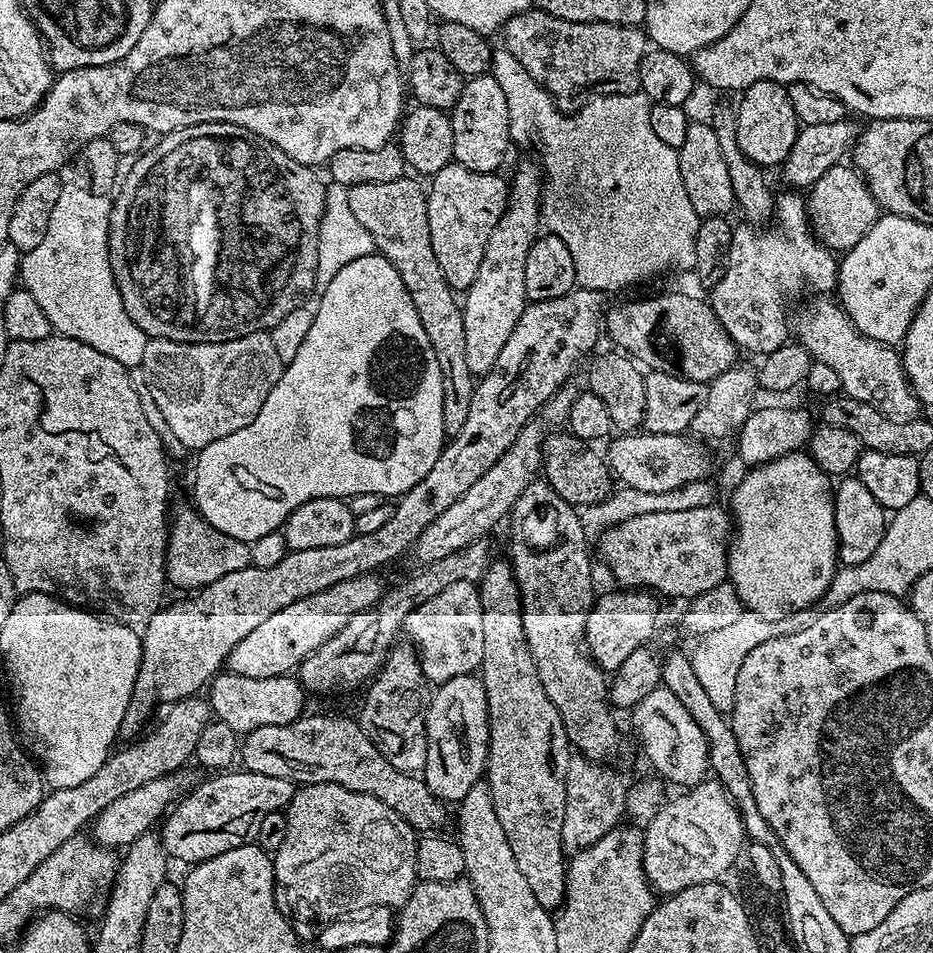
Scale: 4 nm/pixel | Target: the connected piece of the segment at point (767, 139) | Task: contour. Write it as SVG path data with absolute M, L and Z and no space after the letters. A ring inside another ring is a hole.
M773 80L756 82L744 89L740 99L740 106L736 108L736 136L739 138L739 148L763 168L781 165L793 149L800 129L800 121L794 114L787 87Z

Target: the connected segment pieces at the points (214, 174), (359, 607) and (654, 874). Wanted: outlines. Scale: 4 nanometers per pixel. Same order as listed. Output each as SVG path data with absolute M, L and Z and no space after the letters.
M195 124L163 133L157 140L160 141L153 148L151 145L131 161L132 169L123 173L112 200L112 213L108 223L108 261L120 288L126 314L130 314L130 318L148 337L177 340L183 344L230 342L246 334L268 332L286 314L301 307L308 295L317 291L315 271L318 268L319 224L322 222L327 196L325 181L320 181L320 176L316 173L319 171L315 167L294 162L294 158L278 150L278 146L237 124Z
M365 574L355 576L346 582L338 582L338 586L330 586L318 594L310 594L298 602L290 602L286 610L278 610L278 614L266 618L251 634L246 634L234 650L230 650L226 661L227 671L242 674L246 678L274 678L295 673L301 662L322 642L334 638L338 630L354 618L354 614L365 612L367 608L380 601L386 591L386 584L379 580L379 575Z
M705 779L695 787L679 793L680 796L663 803L653 819L643 829L644 833L644 870L657 893L671 894L678 890L686 890L686 886L698 886L711 880L719 881L720 876L736 859L741 859L746 848L744 823L740 809L720 780Z

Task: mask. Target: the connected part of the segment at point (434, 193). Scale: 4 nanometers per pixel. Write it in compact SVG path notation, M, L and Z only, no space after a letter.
M455 162L431 177L427 185L430 242L446 282L454 290L467 290L482 266L492 228L498 226L508 205L509 181L496 172L475 172Z

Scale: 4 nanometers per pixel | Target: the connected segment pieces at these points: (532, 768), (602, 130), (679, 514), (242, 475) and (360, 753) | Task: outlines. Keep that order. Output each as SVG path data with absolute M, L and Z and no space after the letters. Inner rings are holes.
M493 559L484 572L484 576L478 581L480 601L482 602L482 662L478 669L478 675L484 681L486 698L488 699L488 762L486 765L486 783L490 794L494 798L494 814L498 814L498 822L502 822L502 830L506 830L506 838L510 842L510 850L514 850L514 862L518 862L518 870L522 870L522 878L534 890L534 898L544 908L556 910L563 905L564 891L568 888L568 869L566 867L566 853L562 842L562 818L566 810L566 770L573 763L574 756L570 751L566 726L550 698L546 696L546 690L542 686L542 678L538 676L538 666L530 652L530 646L526 640L523 614L524 607L520 605L520 587L516 576L512 572L512 565L507 559Z
M503 50L493 51L492 67L490 75L502 86L502 94L506 94L506 106L508 107L508 121L512 127L513 141L524 140L533 132L540 139L540 152L544 155L542 159L542 172L546 177L546 191L542 197L542 220L547 231L553 236L562 238L574 258L574 270L576 271L576 282L581 288L589 288L595 292L611 294L619 288L628 288L631 284L640 284L643 280L652 280L655 276L660 276L671 264L677 264L680 268L691 269L694 264L694 253L696 251L696 235L700 225L701 216L690 204L690 197L686 194L686 186L682 186L682 174L678 166L680 157L677 149L666 146L666 142L661 142L654 134L654 129L650 127L650 110L653 103L644 92L631 92L621 96L597 96L585 103L579 112L562 112L560 107L552 101L552 96L539 84L526 74L522 62L514 58L510 53Z
M720 506L698 510L670 510L662 514L638 514L627 516L617 524L604 529L598 537L600 556L608 563L612 576L624 590L647 590L661 597L673 596L676 600L691 602L695 596L714 590L714 586L725 583L728 575L729 541L734 533L733 518Z
M379 254L356 258L335 274L318 297L320 305L315 305L310 330L307 331L294 360L285 364L282 378L278 378L274 390L266 394L266 402L262 402L258 418L254 418L250 426L242 426L242 430L234 430L234 434L226 434L226 438L218 438L218 442L210 442L210 446L199 449L196 477L192 480L192 492L196 495L195 507L206 523L223 534L228 534L230 538L253 542L263 535L283 529L285 518L298 506L302 506L302 502L310 502L314 498L347 498L354 494L399 498L418 486L418 482L422 482L426 474L430 474L446 443L442 422L442 370L438 370L438 358L434 358L430 338L426 338L426 330L422 330L418 310L414 310L414 302L410 302L410 294L391 262Z
M305 714L282 726L258 726L258 730L243 733L238 760L249 772L286 778L297 786L337 784L358 794L370 794L420 834L431 833L432 827L448 816L445 801L434 795L419 775L390 766L359 723L344 716Z

